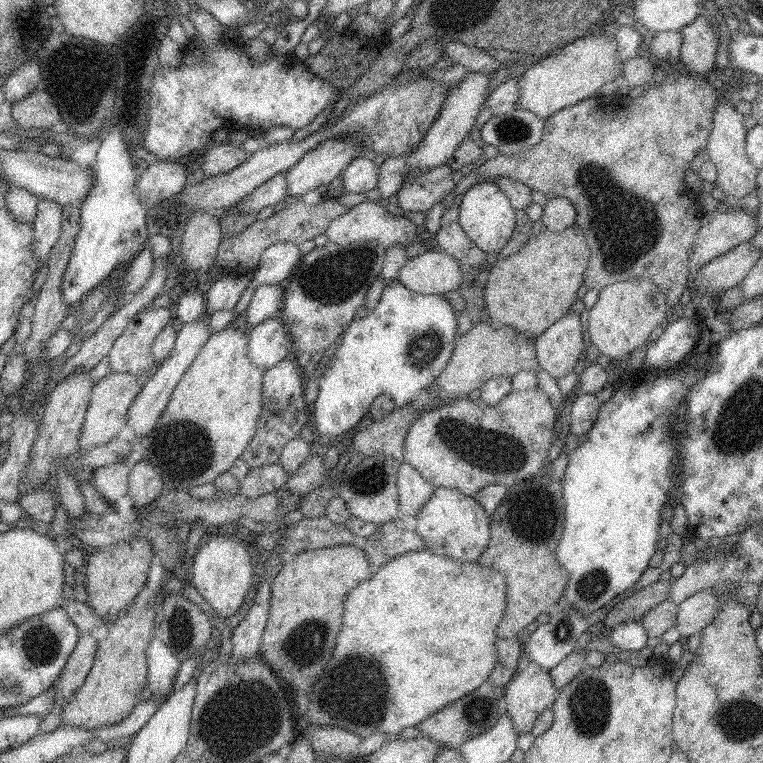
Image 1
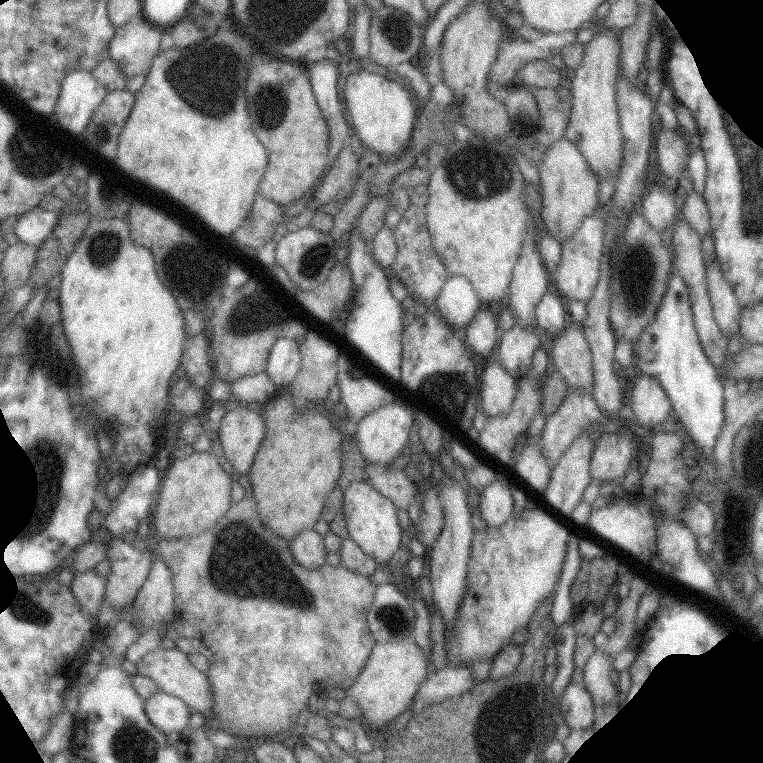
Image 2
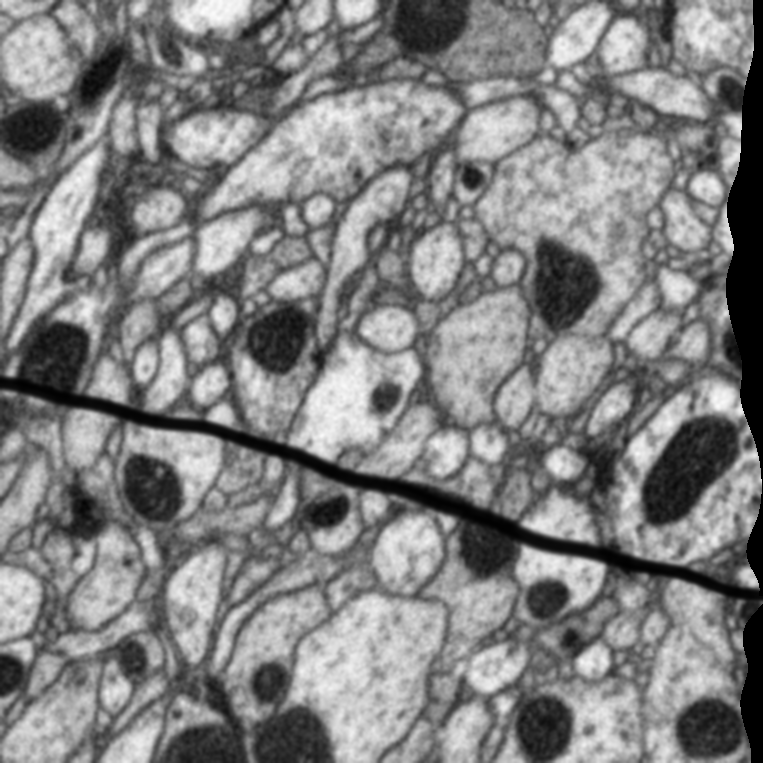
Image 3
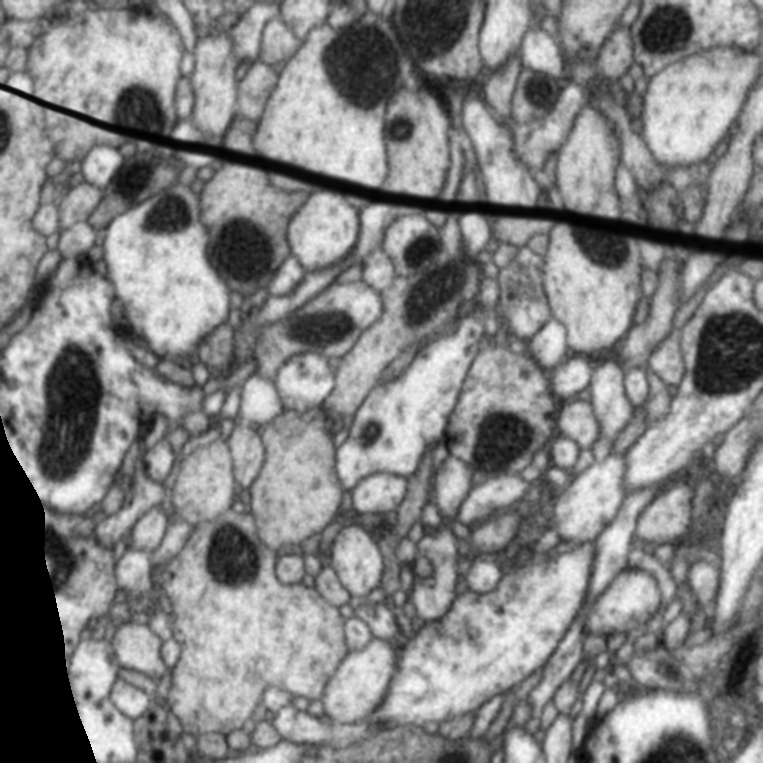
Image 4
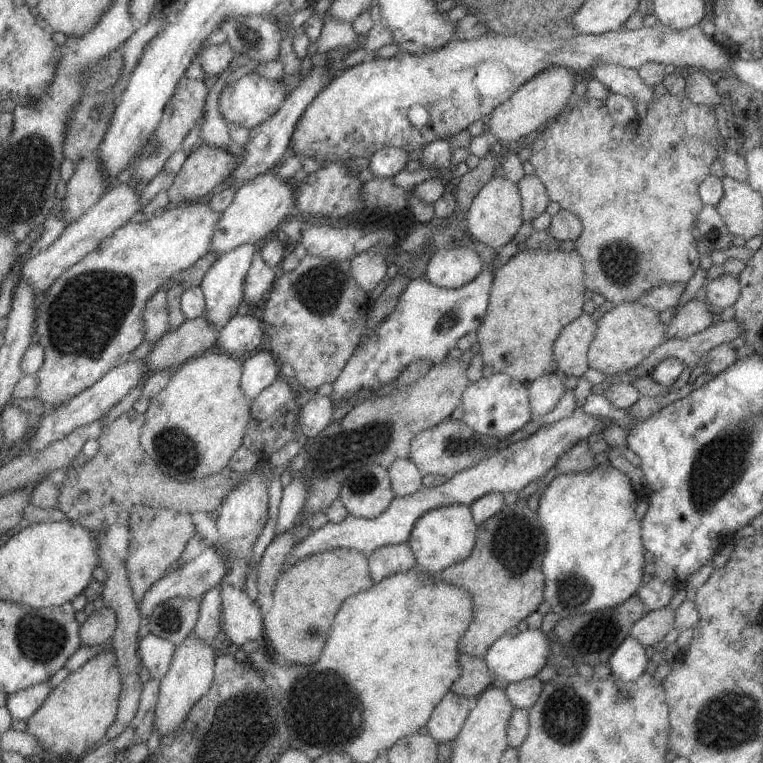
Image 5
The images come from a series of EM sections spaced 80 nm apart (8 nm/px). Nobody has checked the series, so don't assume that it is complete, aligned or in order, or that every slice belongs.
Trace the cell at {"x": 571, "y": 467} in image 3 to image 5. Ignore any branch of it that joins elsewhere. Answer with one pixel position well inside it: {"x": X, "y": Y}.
{"x": 758, "y": 435}

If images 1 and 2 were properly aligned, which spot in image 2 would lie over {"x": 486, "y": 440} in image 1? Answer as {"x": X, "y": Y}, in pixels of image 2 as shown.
{"x": 267, "y": 315}

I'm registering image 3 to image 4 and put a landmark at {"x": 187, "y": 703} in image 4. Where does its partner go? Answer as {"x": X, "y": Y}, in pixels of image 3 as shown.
{"x": 656, "y": 169}

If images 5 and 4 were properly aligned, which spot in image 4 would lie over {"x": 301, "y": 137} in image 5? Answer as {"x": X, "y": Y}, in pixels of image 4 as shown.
{"x": 573, "y": 577}

